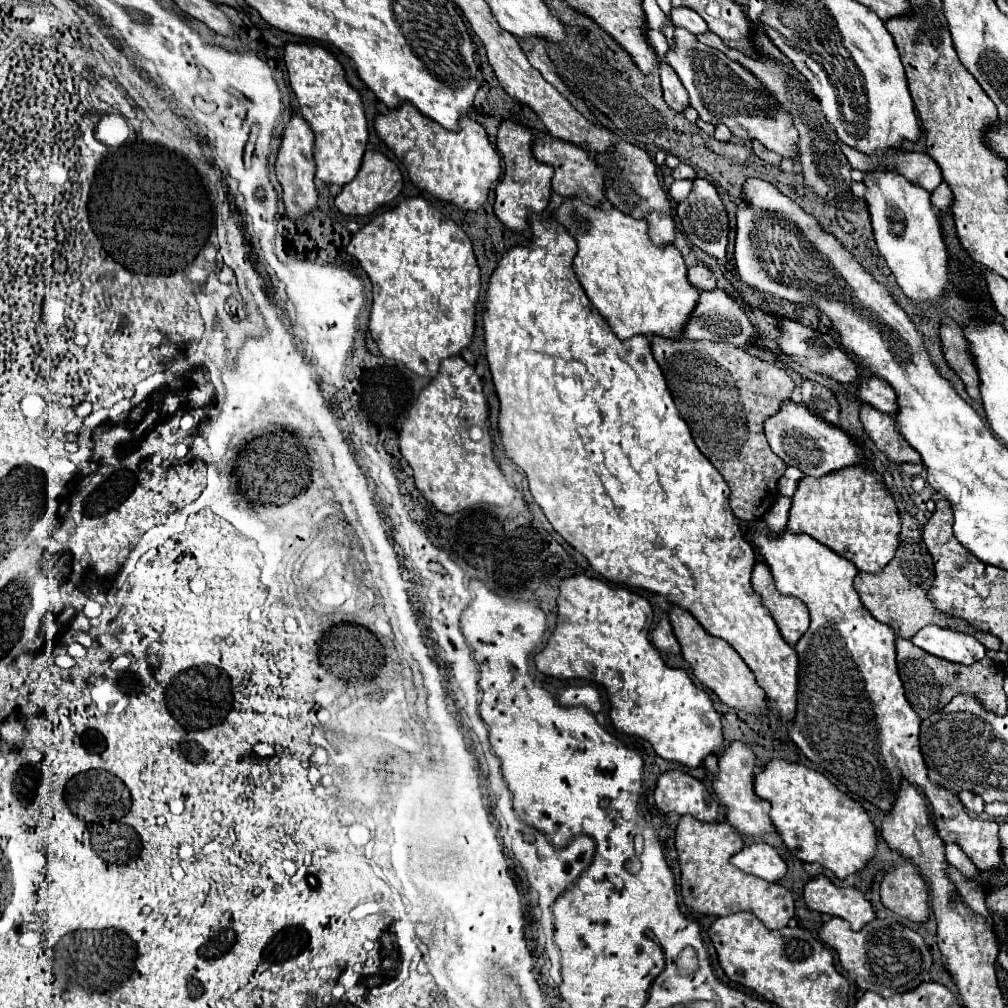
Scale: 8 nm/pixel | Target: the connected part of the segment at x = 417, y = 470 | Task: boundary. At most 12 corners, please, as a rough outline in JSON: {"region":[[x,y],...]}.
{"region":[[442,360],[400,432],[442,514],[510,506],[476,370]]}

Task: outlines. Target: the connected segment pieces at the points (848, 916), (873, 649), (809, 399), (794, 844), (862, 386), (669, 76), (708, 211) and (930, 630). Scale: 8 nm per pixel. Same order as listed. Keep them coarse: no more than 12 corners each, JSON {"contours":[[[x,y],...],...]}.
{"contours":[[[826,876],[806,882],[810,910],[848,920],[860,930],[874,918],[858,888]],[[812,536],[752,538],[810,610],[788,730],[882,812],[922,788],[938,836],[1000,866],[998,822],[926,776],[896,634]],[[802,382],[802,402],[818,418],[836,424],[838,400],[826,386]],[[770,760],[754,790],[796,858],[846,878],[876,854],[866,810],[818,770]],[[876,376],[858,384],[860,402],[896,412],[896,392]],[[658,62],[664,100],[676,112],[688,106],[688,92],[676,72]],[[702,178],[676,208],[694,248],[724,258],[728,216]],[[922,628],[912,644],[932,656],[974,664],[986,648],[974,636]]]}

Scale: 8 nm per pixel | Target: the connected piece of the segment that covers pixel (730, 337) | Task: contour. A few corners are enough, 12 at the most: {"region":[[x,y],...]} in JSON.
{"region":[[722,290],[700,292],[684,338],[744,346],[756,330]]}

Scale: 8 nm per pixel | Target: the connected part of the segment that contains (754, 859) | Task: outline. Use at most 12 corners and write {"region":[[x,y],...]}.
{"region":[[764,842],[744,846],[730,862],[742,872],[776,882],[786,862]]}

